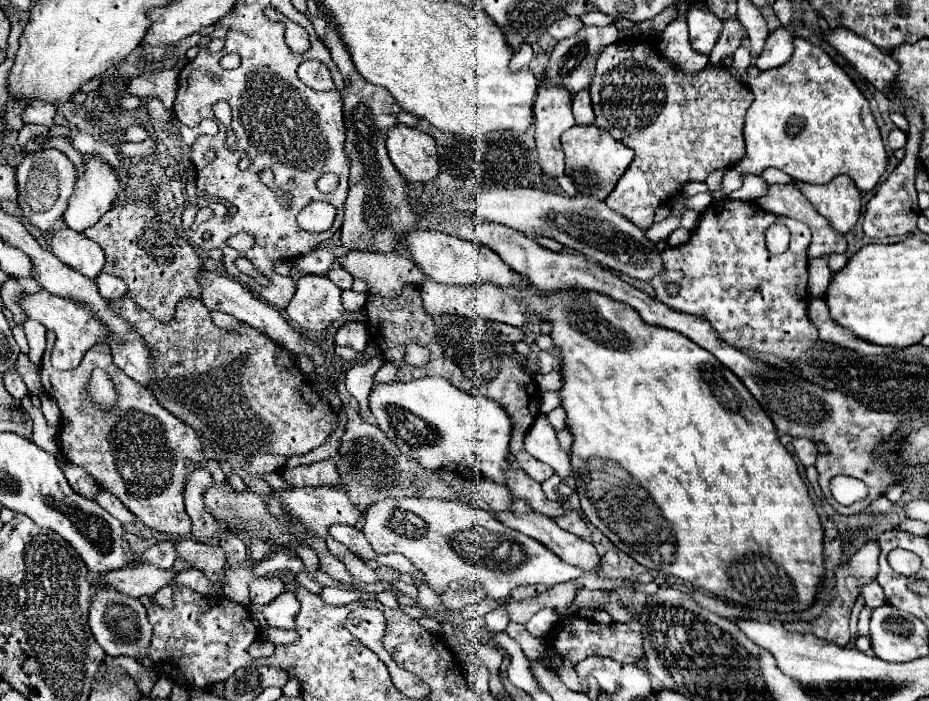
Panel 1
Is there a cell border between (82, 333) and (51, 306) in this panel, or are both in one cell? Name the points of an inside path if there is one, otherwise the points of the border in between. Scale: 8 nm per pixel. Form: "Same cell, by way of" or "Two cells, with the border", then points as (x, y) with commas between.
Same cell, by way of (73, 332)

